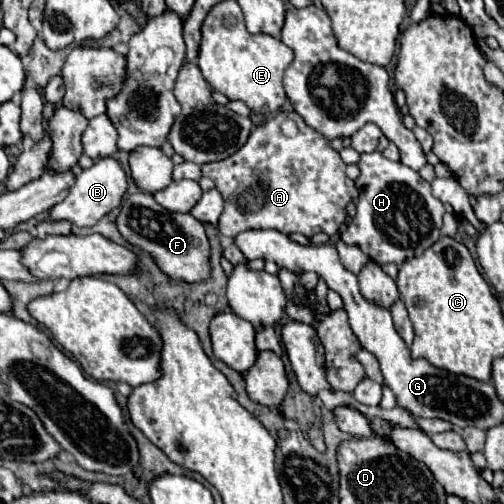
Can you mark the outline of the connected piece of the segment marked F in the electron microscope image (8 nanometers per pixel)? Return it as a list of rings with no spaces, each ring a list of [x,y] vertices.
[[[139,191],[123,199],[121,213],[117,215],[117,229],[131,245],[151,253],[169,277],[187,283],[197,283],[209,277],[209,241],[203,223],[195,221],[189,213],[183,215],[163,209],[151,193]]]

